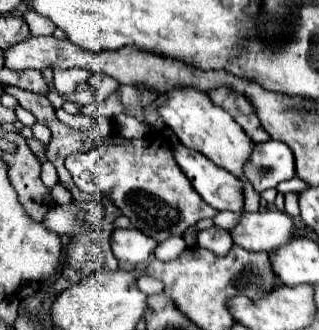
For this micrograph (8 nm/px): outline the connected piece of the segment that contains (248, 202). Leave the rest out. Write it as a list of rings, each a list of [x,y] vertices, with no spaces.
[[[243,180],[243,186],[245,186],[245,210],[243,212],[255,212],[259,210],[259,196],[255,196],[253,188]]]

